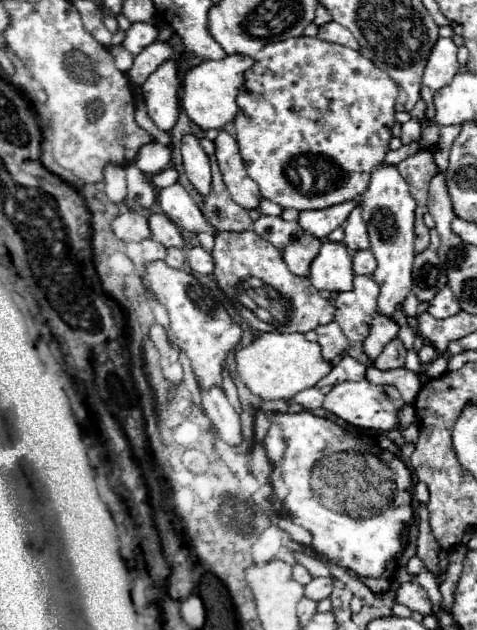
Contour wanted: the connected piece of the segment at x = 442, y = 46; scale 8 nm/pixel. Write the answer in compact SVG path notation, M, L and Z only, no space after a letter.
M438 39L438 43L434 45L430 57L428 57L428 65L422 77L422 99L426 101L426 115L424 119L428 123L434 123L434 93L446 85L450 85L450 81L454 79L454 75L458 73L458 47L454 45L452 39Z

